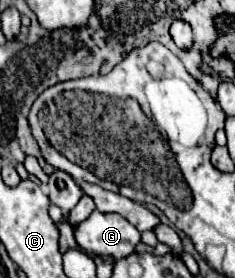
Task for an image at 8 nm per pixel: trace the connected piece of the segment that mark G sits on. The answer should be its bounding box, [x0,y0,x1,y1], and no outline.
[74,211,140,259]

